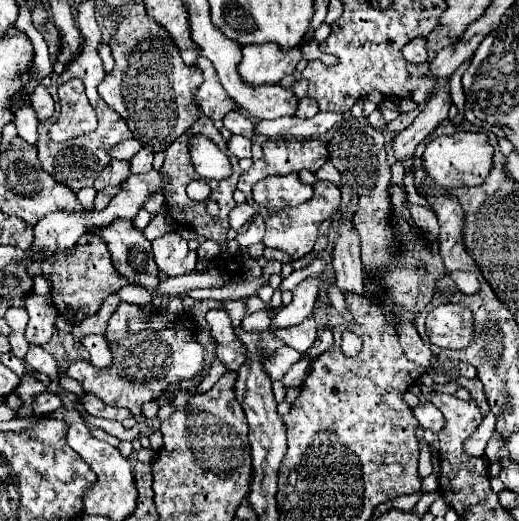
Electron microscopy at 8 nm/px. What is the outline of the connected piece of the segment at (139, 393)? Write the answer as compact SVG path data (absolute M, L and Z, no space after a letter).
M188 314L166 332L142 332L142 336L130 336L126 344L114 348L112 356L114 366L108 370L94 368L90 362L72 362L68 376L78 380L86 392L96 394L104 404L128 408L134 418L140 418L144 402L156 400L166 388L172 388L182 380L196 378L204 368L202 344L194 338L194 322Z

